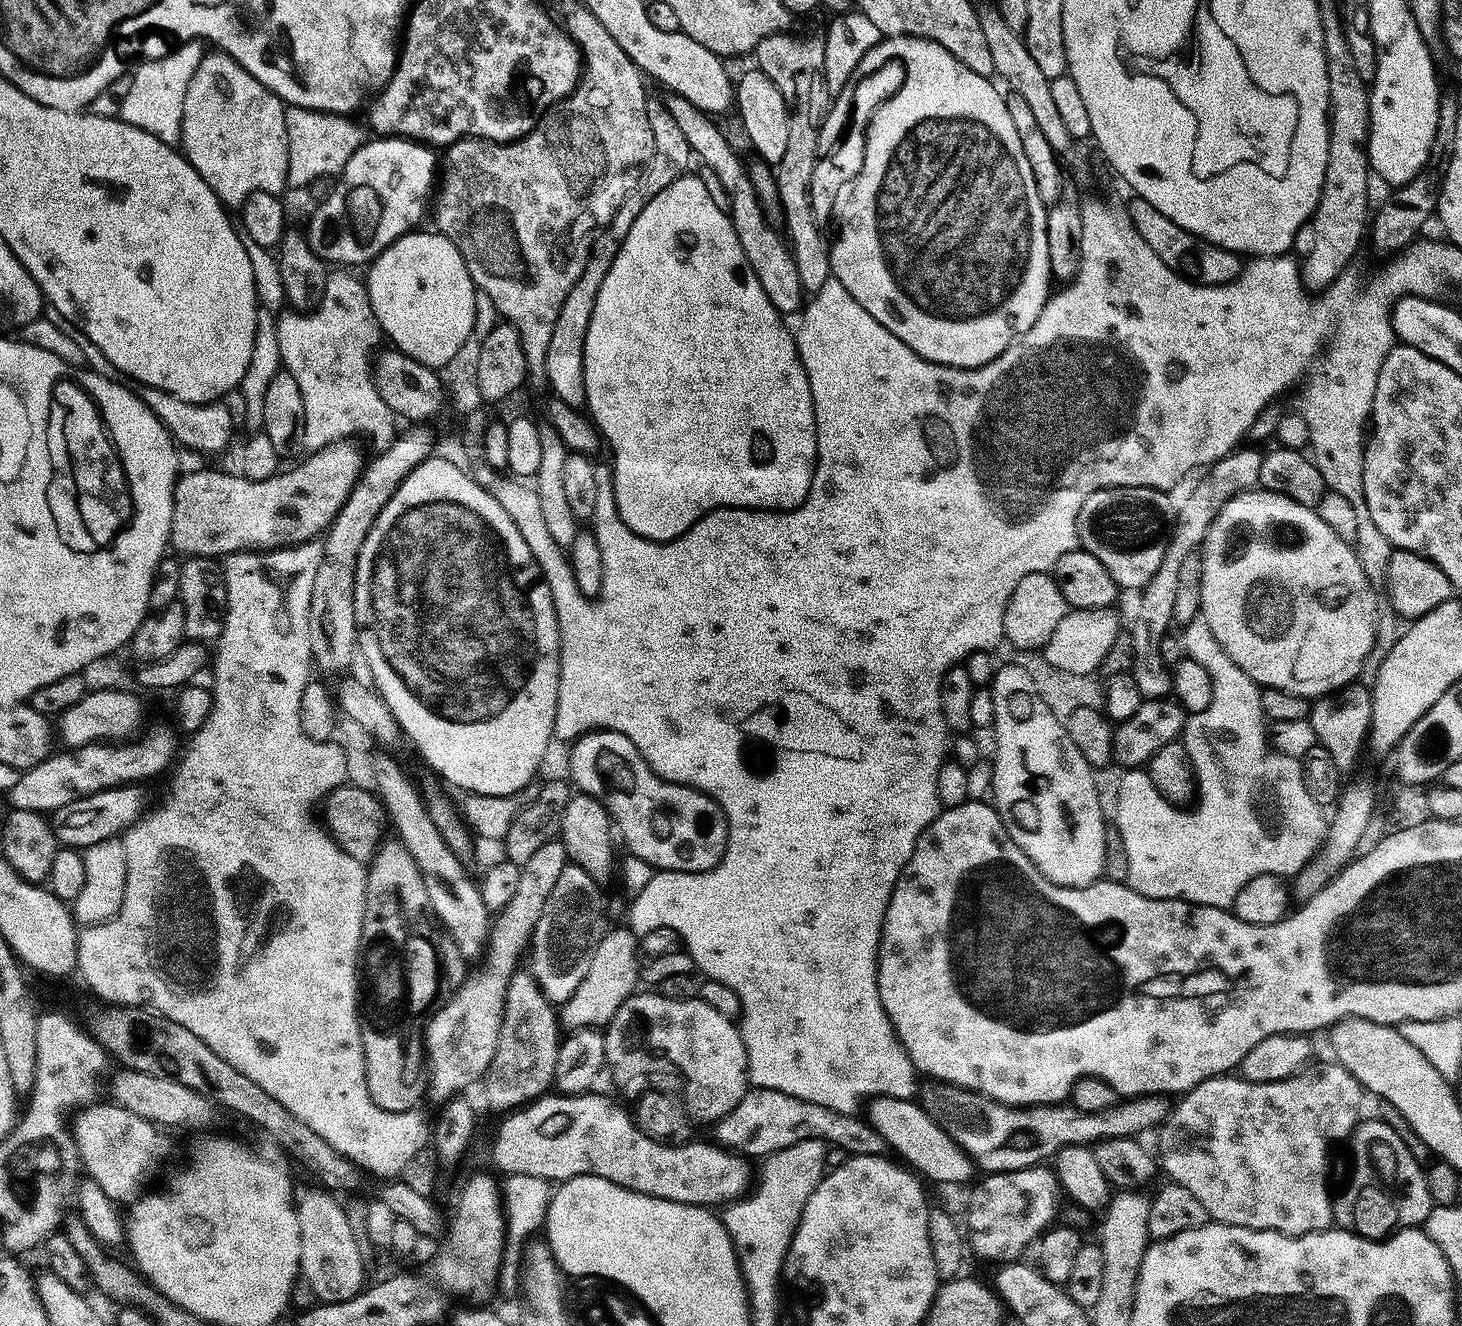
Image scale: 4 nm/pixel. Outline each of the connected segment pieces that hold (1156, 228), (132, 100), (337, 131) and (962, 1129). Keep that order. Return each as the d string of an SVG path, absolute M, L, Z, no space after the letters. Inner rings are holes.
M1139 198L1133 201L1133 204L1127 205L1126 208L1128 219L1136 227L1138 234L1146 242L1146 246L1150 246L1150 250L1154 250L1154 254L1158 254L1158 258L1162 258L1162 262L1170 266L1170 270L1174 270L1179 276L1194 284L1213 288L1214 286L1226 286L1244 273L1245 261L1237 253L1214 246L1190 234L1190 230L1182 230L1182 226L1174 226L1174 222L1170 222L1166 214L1154 210L1150 202Z
M191 40L188 44L179 45L166 58L149 60L139 65L131 73L132 85L124 96L124 105L118 112L119 119L138 130L146 130L146 134L154 134L158 142L179 145L186 90L190 90L190 82L194 82L194 74L198 74L198 66L202 66L204 61L206 49L203 47L205 45L200 40Z
M289 107L286 111L286 134L288 135L288 188L307 190L319 176L339 177L353 154L364 147L366 135L344 114L311 112L305 108Z
M928 1082L925 1088L923 1085L918 1096L922 1107L954 1138L957 1149L963 1155L965 1152L984 1172L1024 1172L1043 1160L1051 1161L1074 1143L1074 1112L1068 1106L1008 1108L965 1088L939 1082Z

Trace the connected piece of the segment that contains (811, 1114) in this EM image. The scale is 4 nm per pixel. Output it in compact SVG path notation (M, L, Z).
M752 1088L734 1111L715 1125L714 1140L720 1147L745 1158L767 1158L806 1140L822 1140L825 1145L848 1151L851 1157L888 1156L890 1149L886 1138L882 1138L867 1119L860 1118L851 1112L826 1110L826 1106L814 1106L777 1091Z

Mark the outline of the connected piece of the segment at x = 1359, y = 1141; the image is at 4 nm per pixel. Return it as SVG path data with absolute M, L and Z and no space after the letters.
M1379 1118L1365 1119L1360 1127L1352 1133L1352 1156L1356 1159L1356 1169L1352 1172L1352 1185L1344 1192L1344 1197L1337 1199L1334 1204L1334 1220L1345 1232L1355 1232L1365 1240L1381 1241L1397 1230L1412 1230L1424 1225L1430 1218L1434 1207L1430 1198L1430 1186L1421 1161L1410 1154L1406 1142L1390 1130Z

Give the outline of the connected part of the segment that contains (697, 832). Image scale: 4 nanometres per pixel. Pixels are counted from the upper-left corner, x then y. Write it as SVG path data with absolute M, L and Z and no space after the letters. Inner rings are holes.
M589 732L571 745L572 757L568 760L571 783L588 796L601 800L603 811L612 818L615 831L624 839L631 855L648 863L664 874L691 874L709 872L724 861L728 849L728 819L718 802L706 794L681 784L663 780L638 754L638 746L617 732Z

